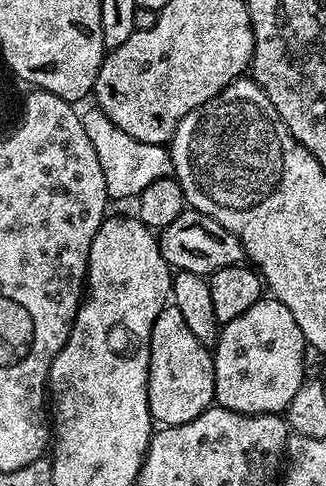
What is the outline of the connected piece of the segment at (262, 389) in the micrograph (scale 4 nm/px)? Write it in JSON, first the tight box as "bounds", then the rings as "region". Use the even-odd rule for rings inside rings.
{"bounds":[213,298,307,416],"region":[[[260,298],[253,302],[245,314],[237,314],[237,318],[220,327],[219,338],[213,345],[215,404],[250,416],[286,413],[289,402],[293,402],[293,394],[297,394],[304,382],[302,354],[307,344],[307,339],[301,334],[301,326],[297,326],[293,314],[289,314],[289,309],[280,300]]]}

